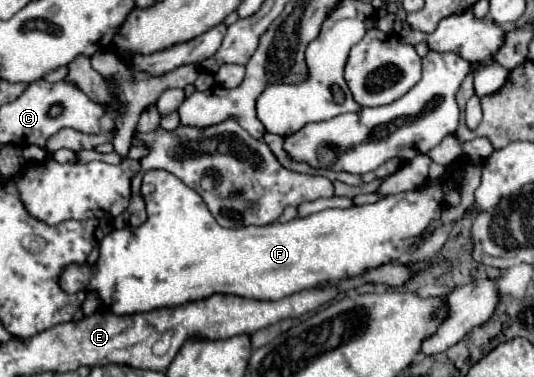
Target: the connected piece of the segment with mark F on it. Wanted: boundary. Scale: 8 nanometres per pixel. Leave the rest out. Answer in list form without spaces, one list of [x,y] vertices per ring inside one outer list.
[[[460,167],[442,189],[440,181],[430,181],[414,191],[386,195],[372,205],[326,209],[306,219],[296,217],[288,223],[266,227],[224,229],[194,189],[168,171],[148,171],[140,191],[148,201],[148,221],[134,229],[108,233],[102,239],[98,261],[94,265],[66,265],[58,283],[66,293],[78,293],[78,289],[96,291],[104,309],[114,315],[178,307],[216,293],[278,301],[324,281],[360,275],[414,249],[430,219],[440,217],[442,195],[446,189],[458,189],[462,175],[464,169]]]

